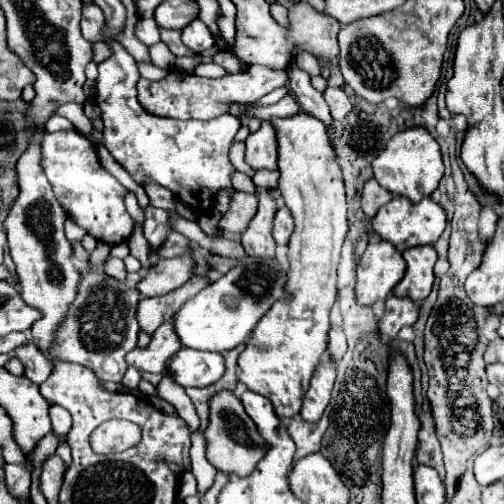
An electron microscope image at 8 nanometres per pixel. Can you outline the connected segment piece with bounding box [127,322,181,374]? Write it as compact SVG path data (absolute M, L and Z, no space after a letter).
M165 322L153 332L147 348L135 348L133 352L129 352L127 364L137 368L139 372L159 374L167 370L167 362L171 360L173 352L177 352L179 348L181 348L181 342L173 332L173 324Z

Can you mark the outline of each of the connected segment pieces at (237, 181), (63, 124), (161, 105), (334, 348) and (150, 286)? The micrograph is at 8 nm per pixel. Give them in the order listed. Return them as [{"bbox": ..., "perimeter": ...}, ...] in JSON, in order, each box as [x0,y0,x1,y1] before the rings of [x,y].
[{"bbox":[231,171,259,195],"perimeter":[[[234,171],[231,176],[232,186],[235,190],[249,192],[259,195],[259,190],[256,188],[253,180],[242,172]]]},{"bbox":[45,115,72,132],"perimeter":[[[53,115],[45,125],[47,132],[55,132],[60,130],[68,130],[72,128],[69,120],[59,115]]]},{"bbox":[137,66,287,120],"perimeter":[[[249,66],[245,74],[229,74],[225,78],[209,80],[199,78],[195,74],[185,74],[179,70],[171,70],[171,74],[161,82],[151,82],[145,78],[139,78],[137,90],[139,90],[139,102],[141,106],[157,116],[169,116],[169,118],[199,118],[199,120],[211,120],[219,114],[225,114],[225,104],[231,104],[233,100],[239,102],[255,102],[261,96],[269,94],[271,90],[287,84],[287,72],[285,70],[273,70],[269,66]]]},{"bbox":[329,324,347,360],"perimeter":[[[335,324],[329,332],[329,354],[337,360],[343,358],[343,352],[347,350],[347,342],[345,342],[345,334],[343,334],[343,326]]]},{"bbox":[137,256,195,296],"perimeter":[[[189,256],[177,258],[159,258],[151,268],[147,278],[137,284],[137,290],[143,296],[163,296],[181,284],[185,284],[195,270],[195,260]]]}]

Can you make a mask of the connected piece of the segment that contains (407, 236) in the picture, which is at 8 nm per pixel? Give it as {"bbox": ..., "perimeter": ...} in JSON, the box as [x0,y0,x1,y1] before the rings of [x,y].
{"bbox":[371,196,447,252],"perimeter":[[[429,196],[417,204],[409,204],[409,200],[403,200],[403,198],[393,198],[389,204],[379,208],[377,216],[371,220],[371,226],[379,238],[391,242],[399,252],[405,252],[407,248],[413,248],[413,246],[435,244],[441,232],[445,230],[445,220],[447,220],[445,210]]]}

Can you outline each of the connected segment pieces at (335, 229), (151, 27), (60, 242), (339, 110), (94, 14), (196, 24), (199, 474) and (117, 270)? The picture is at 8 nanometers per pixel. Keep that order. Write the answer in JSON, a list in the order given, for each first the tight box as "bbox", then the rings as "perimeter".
[{"bbox":[239,112,349,418],"perimeter":[[[297,112],[289,118],[273,118],[271,122],[279,152],[279,192],[295,220],[285,282],[291,298],[277,300],[253,330],[251,340],[239,354],[239,380],[249,390],[267,396],[279,418],[293,418],[301,410],[313,368],[327,350],[329,312],[337,296],[337,266],[349,226],[343,178],[337,170],[331,170],[333,150],[329,148],[321,120]]]},{"bbox":[135,18,161,46],"perimeter":[[[149,18],[149,20],[139,20],[137,24],[135,24],[135,36],[145,44],[145,46],[151,46],[151,44],[155,44],[155,42],[159,42],[161,38],[159,38],[159,28],[157,28],[157,24],[155,24],[155,20],[153,18]]]},{"bbox":[3,130,79,354],"perimeter":[[[43,130],[31,132],[29,148],[19,156],[15,164],[19,196],[13,200],[13,206],[3,226],[7,230],[11,258],[17,268],[21,298],[43,312],[43,318],[37,320],[37,324],[33,324],[31,332],[33,332],[33,338],[39,340],[41,352],[47,354],[49,344],[53,342],[53,332],[57,330],[61,316],[65,316],[65,308],[69,308],[69,304],[73,302],[73,296],[77,294],[79,272],[71,264],[71,244],[63,232],[67,214],[63,206],[57,202],[53,188],[41,166],[43,136],[45,136]]]},{"bbox":[323,88,353,120],"perimeter":[[[327,88],[323,92],[323,98],[327,100],[327,104],[331,108],[333,120],[343,120],[351,112],[351,108],[353,108],[351,100],[347,98],[347,94],[341,88]]]},{"bbox":[80,4,103,42],"perimeter":[[[83,4],[80,28],[85,40],[89,40],[89,42],[101,40],[103,12],[95,4]]]},{"bbox":[181,18,215,54],"perimeter":[[[195,18],[191,24],[187,24],[187,26],[181,30],[181,40],[183,40],[183,44],[185,44],[189,50],[193,50],[195,54],[201,54],[201,52],[209,50],[209,48],[215,44],[211,30],[209,30],[199,18]]]},{"bbox":[191,430,217,492],"perimeter":[[[197,430],[193,434],[193,446],[191,446],[191,474],[197,480],[197,490],[199,492],[207,492],[209,490],[209,486],[213,484],[215,472],[217,470],[205,458],[205,438],[203,438],[203,432]]]},{"bbox":[103,256,125,280],"perimeter":[[[109,256],[107,258],[107,262],[103,264],[103,270],[107,272],[107,276],[113,276],[113,278],[117,278],[117,280],[125,280],[125,266],[123,266],[123,260],[119,260],[119,258],[113,258],[113,256]]]}]

